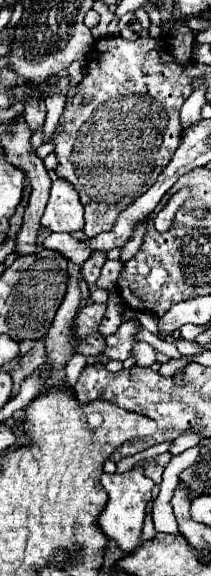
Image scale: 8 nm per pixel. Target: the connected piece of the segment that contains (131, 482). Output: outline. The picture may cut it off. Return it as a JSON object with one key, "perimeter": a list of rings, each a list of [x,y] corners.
{"perimeter":[[[136,467],[130,473],[114,473],[108,475],[104,473],[100,479],[102,487],[108,491],[108,505],[102,511],[102,517],[98,517],[98,525],[102,527],[102,531],[114,539],[118,543],[118,547],[126,553],[134,551],[140,545],[140,533],[142,533],[142,523],[144,523],[144,515],[146,515],[146,505],[152,497],[152,489],[154,489],[154,481],[150,477],[146,477],[144,467]]]}

